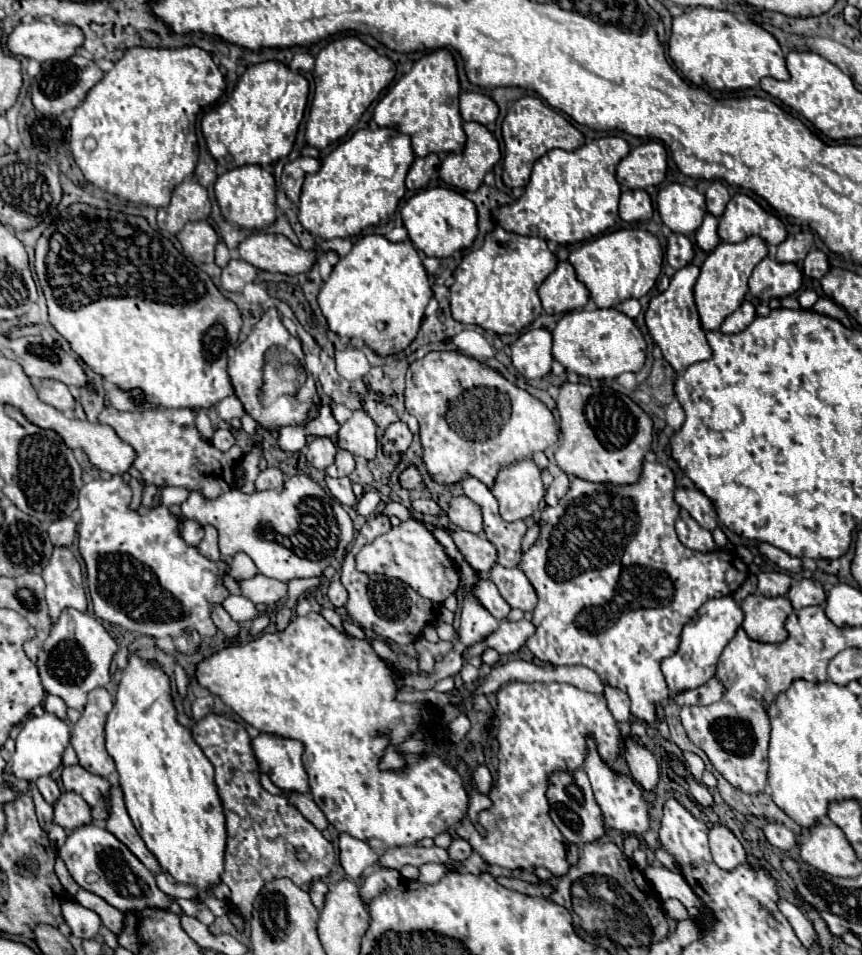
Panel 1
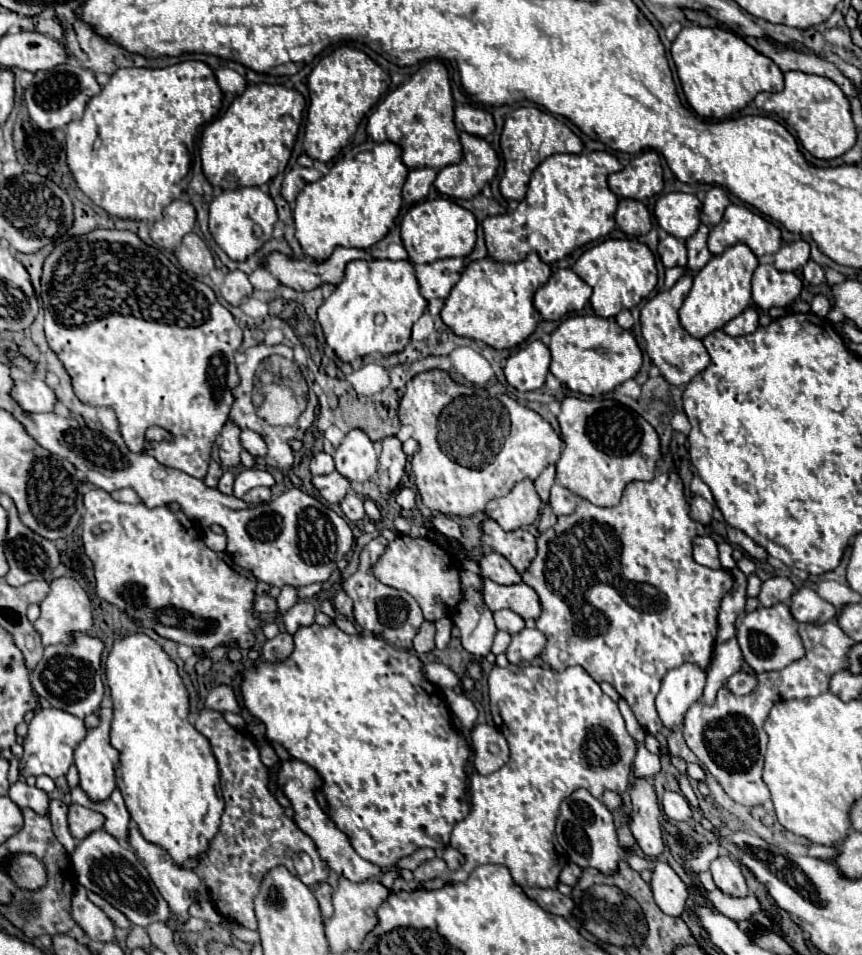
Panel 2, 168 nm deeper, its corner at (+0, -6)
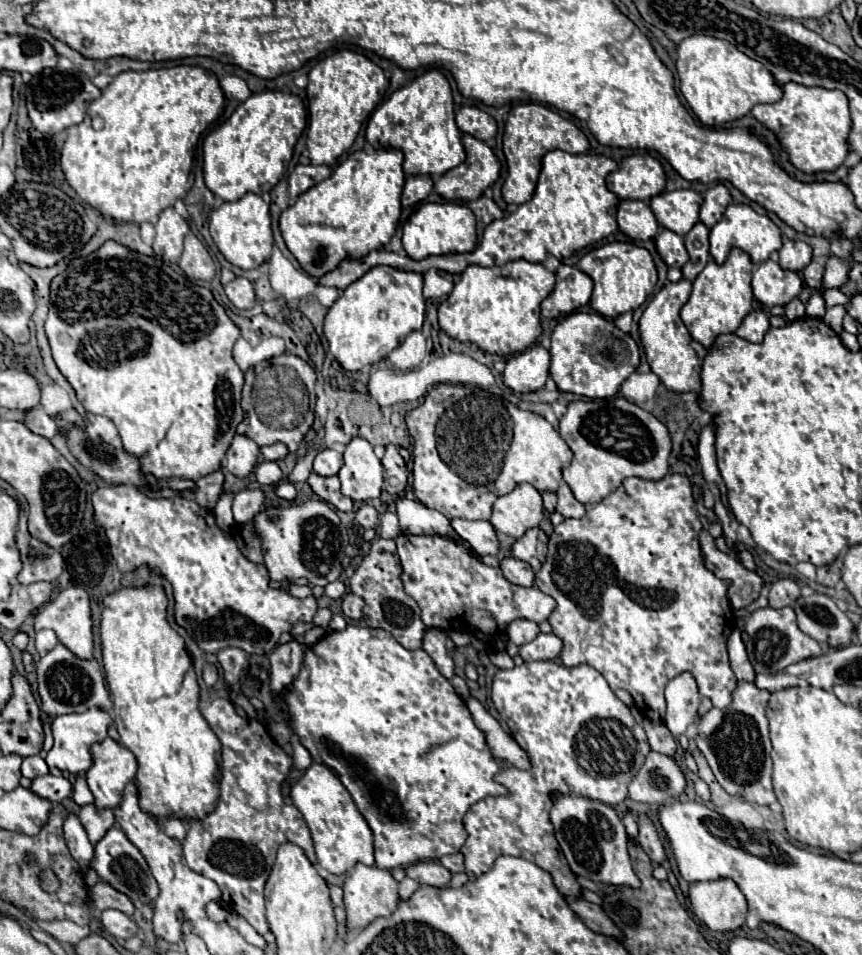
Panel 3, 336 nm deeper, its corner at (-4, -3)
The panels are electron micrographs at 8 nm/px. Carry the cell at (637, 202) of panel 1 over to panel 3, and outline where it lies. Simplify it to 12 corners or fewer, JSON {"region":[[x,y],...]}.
{"region":[[620,201],[618,227],[634,241],[656,235],[644,201]]}

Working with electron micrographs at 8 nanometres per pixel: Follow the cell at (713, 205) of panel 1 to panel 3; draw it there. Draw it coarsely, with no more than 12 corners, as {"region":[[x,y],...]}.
{"region":[[718,183],[704,193],[700,221],[714,227],[732,203]]}

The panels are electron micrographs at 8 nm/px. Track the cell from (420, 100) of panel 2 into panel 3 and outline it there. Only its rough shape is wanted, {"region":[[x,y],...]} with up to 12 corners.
{"region":[[438,69],[396,89],[366,125],[404,173],[466,161],[452,89]]}

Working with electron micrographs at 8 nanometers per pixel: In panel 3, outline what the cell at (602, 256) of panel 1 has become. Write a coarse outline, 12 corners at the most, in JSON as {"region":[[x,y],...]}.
{"region":[[630,241],[592,249],[578,267],[606,319],[638,309],[658,281]]}

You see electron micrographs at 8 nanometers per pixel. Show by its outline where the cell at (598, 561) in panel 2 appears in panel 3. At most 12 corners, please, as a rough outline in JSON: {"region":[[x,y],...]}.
{"region":[[688,477],[564,519],[534,579],[566,667],[660,723],[738,681]]}

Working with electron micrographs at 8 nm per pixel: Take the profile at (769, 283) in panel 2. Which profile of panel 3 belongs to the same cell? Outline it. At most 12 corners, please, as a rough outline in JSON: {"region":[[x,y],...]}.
{"region":[[768,259],[754,269],[752,291],[762,305],[786,305],[802,279]]}

